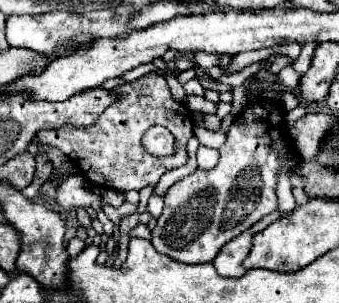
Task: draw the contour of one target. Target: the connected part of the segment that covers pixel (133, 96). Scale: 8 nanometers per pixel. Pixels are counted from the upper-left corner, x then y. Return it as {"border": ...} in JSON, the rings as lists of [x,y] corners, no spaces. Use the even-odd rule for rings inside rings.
{"border":[[[148,72],[134,82],[116,86],[112,94],[116,96],[116,100],[98,116],[96,124],[84,128],[64,126],[40,130],[36,138],[42,144],[50,144],[62,150],[82,170],[88,182],[100,188],[112,188],[120,192],[142,190],[148,184],[156,184],[164,172],[188,162],[186,144],[194,136],[194,124],[184,124],[188,108],[184,108],[182,102],[172,98],[164,76],[160,76],[158,72]],[[152,124],[162,124],[174,134],[178,146],[172,156],[154,158],[142,150],[140,138]]]}

